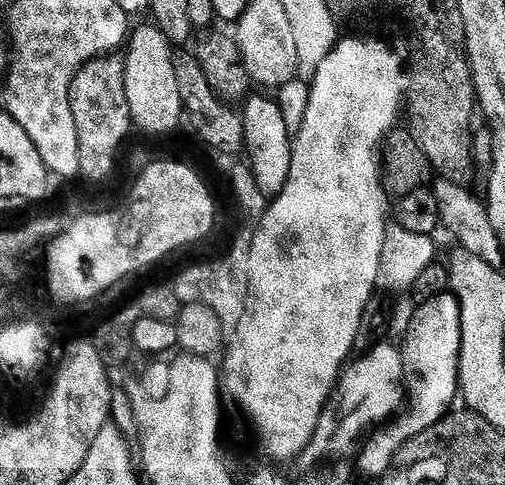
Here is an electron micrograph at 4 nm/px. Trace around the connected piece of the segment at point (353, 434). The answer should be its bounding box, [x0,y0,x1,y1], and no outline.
[300,344,407,466]

